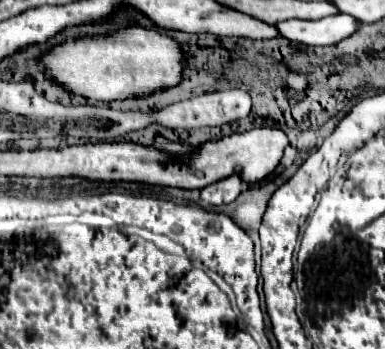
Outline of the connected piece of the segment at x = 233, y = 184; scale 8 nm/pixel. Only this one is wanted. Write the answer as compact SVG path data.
M237 175L221 179L213 185L207 185L201 189L201 199L209 205L225 205L225 203L233 203L239 193L241 193L241 179Z

